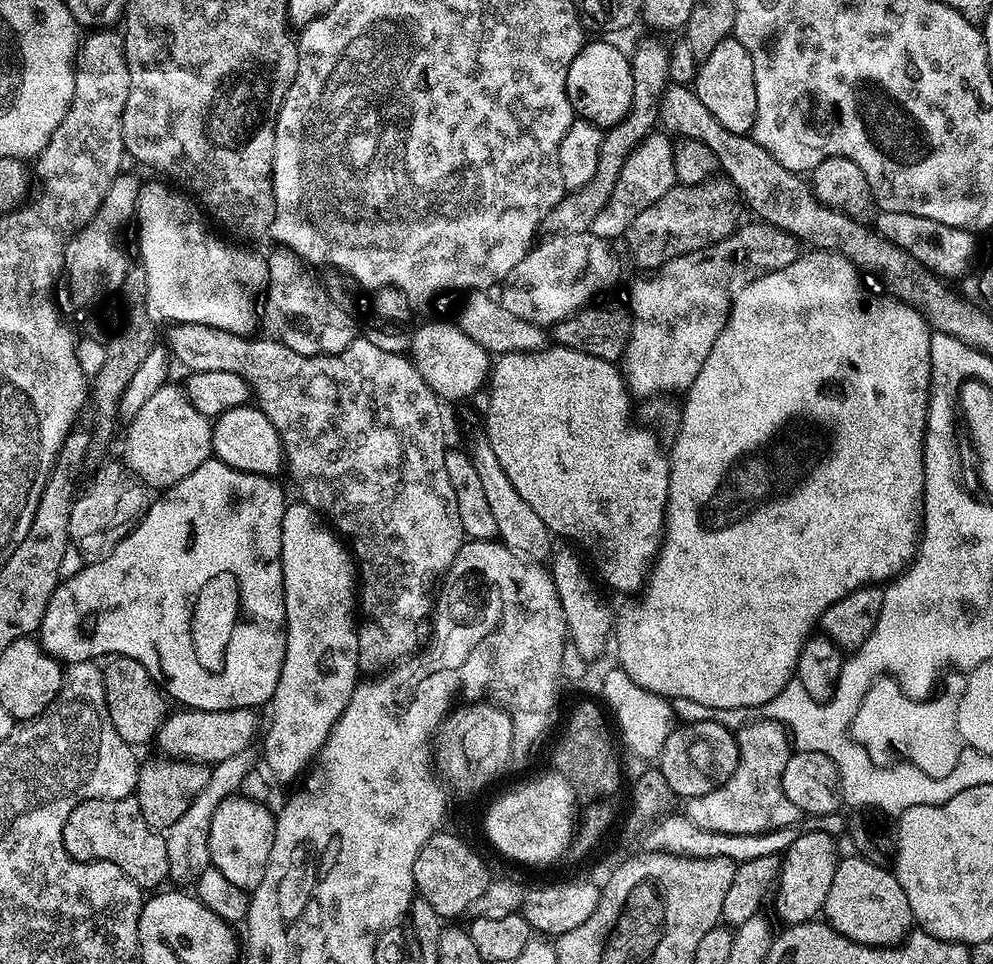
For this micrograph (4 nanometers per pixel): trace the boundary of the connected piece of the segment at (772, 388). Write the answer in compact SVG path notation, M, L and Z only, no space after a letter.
M808 250L794 262L790 262L790 266L782 266L782 270L774 270L770 274L750 282L750 286L746 286L737 294L726 326L722 330L722 334L718 334L718 342L714 342L702 370L698 370L698 378L694 378L694 382L689 386L682 400L678 438L672 443L670 449L666 531L654 563L646 576L646 583L642 588L644 597L637 604L630 605L621 616L619 613L614 620L614 648L616 644L616 656L620 659L617 660L618 666L626 674L630 674L630 678L634 678L634 682L638 682L638 686L642 686L659 696L666 696L671 701L678 698L690 698L690 702L698 702L713 710L719 710L719 708L763 709L788 685L789 680L795 677L796 663L802 654L802 646L813 635L814 629L820 623L820 616L826 609L834 606L834 602L838 602L838 598L846 598L846 594L850 594L854 590L880 586L885 582L895 580L916 557L924 519L924 431L926 430L926 410L928 409L930 342L933 331L922 318L922 314L918 314L913 308L902 302L893 300L887 294L875 296L874 293L867 292L860 279L862 276L858 269L846 258L842 258L838 252Z

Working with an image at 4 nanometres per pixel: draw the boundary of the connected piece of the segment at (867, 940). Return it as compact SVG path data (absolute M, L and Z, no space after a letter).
M851 855L845 860L843 857L836 865L830 894L826 894L823 919L835 932L859 944L899 945L914 928L906 890L902 890L895 871L867 856Z

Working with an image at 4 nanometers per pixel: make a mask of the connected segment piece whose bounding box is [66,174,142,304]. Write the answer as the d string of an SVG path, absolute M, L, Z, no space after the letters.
M136 174L116 176L110 190L106 190L106 198L94 218L90 218L87 226L76 234L74 243L69 245L66 280L72 283L77 298L84 304L90 303L95 296L102 295L108 287L116 290L124 283L130 261L127 250L120 248L120 239L124 236L124 227L133 223L141 185L142 180Z

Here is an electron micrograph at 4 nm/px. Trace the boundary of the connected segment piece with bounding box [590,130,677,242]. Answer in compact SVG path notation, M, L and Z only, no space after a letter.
M660 130L647 134L640 143L634 146L615 180L615 186L607 204L598 212L598 216L592 223L590 231L596 237L602 237L609 242L615 241L614 238L625 237L634 218L646 210L647 206L662 198L667 190L675 187L677 179L673 164L674 152L671 137Z

